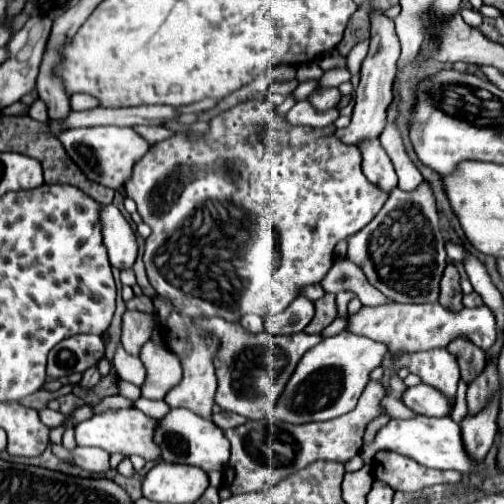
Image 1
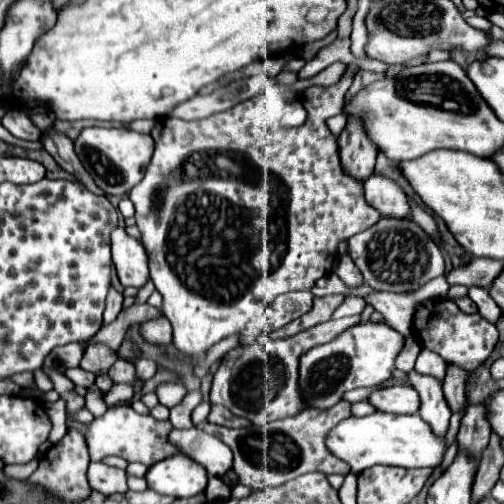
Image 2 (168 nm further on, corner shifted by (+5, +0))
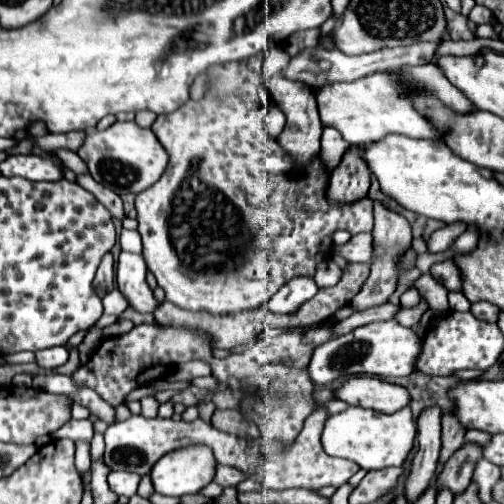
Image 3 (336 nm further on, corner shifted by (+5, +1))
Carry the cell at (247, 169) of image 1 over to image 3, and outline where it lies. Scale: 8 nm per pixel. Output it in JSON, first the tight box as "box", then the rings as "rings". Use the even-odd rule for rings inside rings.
{"box":[136,63,374,315],"rings":[[[246,63],[214,65],[206,75],[210,75],[210,89],[202,101],[188,101],[174,113],[158,115],[150,127],[168,153],[168,165],[154,185],[136,195],[136,219],[144,245],[142,255],[164,289],[166,301],[186,311],[232,315],[264,305],[294,277],[314,277],[318,263],[326,259],[326,243],[330,255],[334,231],[344,229],[352,235],[372,231],[374,217],[368,197],[344,205],[328,199],[328,171],[320,155],[298,165],[260,127],[258,77]]]}

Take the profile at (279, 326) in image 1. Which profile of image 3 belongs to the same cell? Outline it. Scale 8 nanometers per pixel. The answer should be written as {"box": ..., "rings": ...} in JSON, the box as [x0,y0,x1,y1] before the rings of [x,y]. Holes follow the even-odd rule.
{"box":[268,277,318,315],"rings":[[[296,277],[290,281],[290,285],[282,287],[268,303],[268,311],[276,315],[296,313],[308,299],[312,299],[318,293],[318,287],[314,285],[312,277]]]}

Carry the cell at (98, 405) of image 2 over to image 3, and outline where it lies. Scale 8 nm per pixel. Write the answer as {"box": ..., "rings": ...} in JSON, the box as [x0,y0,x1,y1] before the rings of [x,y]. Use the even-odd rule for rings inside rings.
{"box":[92,433,104,459],"rings":[[[94,433],[92,437],[92,459],[102,459],[104,455],[104,436],[102,433]]]}

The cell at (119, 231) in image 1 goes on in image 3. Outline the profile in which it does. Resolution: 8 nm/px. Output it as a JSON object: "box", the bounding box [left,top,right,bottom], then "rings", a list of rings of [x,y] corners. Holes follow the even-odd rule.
{"box":[116,251,158,313],"rings":[[[128,251],[120,253],[118,265],[116,265],[118,289],[128,299],[128,303],[140,313],[152,313],[158,307],[152,295],[152,289],[146,283],[146,273],[148,273],[148,267],[142,255],[134,255]]]}

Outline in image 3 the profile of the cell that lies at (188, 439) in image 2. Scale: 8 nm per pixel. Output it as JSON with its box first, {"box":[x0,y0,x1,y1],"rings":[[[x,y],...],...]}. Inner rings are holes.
{"box":[214,463,242,487],"rings":[[[218,463],[216,465],[216,475],[214,475],[214,481],[222,487],[228,487],[228,485],[238,485],[242,481],[242,473],[238,473],[238,469],[230,467],[230,465],[222,465]]]}

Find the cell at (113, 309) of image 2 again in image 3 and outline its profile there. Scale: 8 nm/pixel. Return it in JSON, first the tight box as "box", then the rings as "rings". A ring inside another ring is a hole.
{"box":[94,253,114,298],"rings":[[[110,253],[102,259],[102,263],[98,267],[98,273],[94,279],[94,289],[100,298],[114,289],[114,259]]]}

